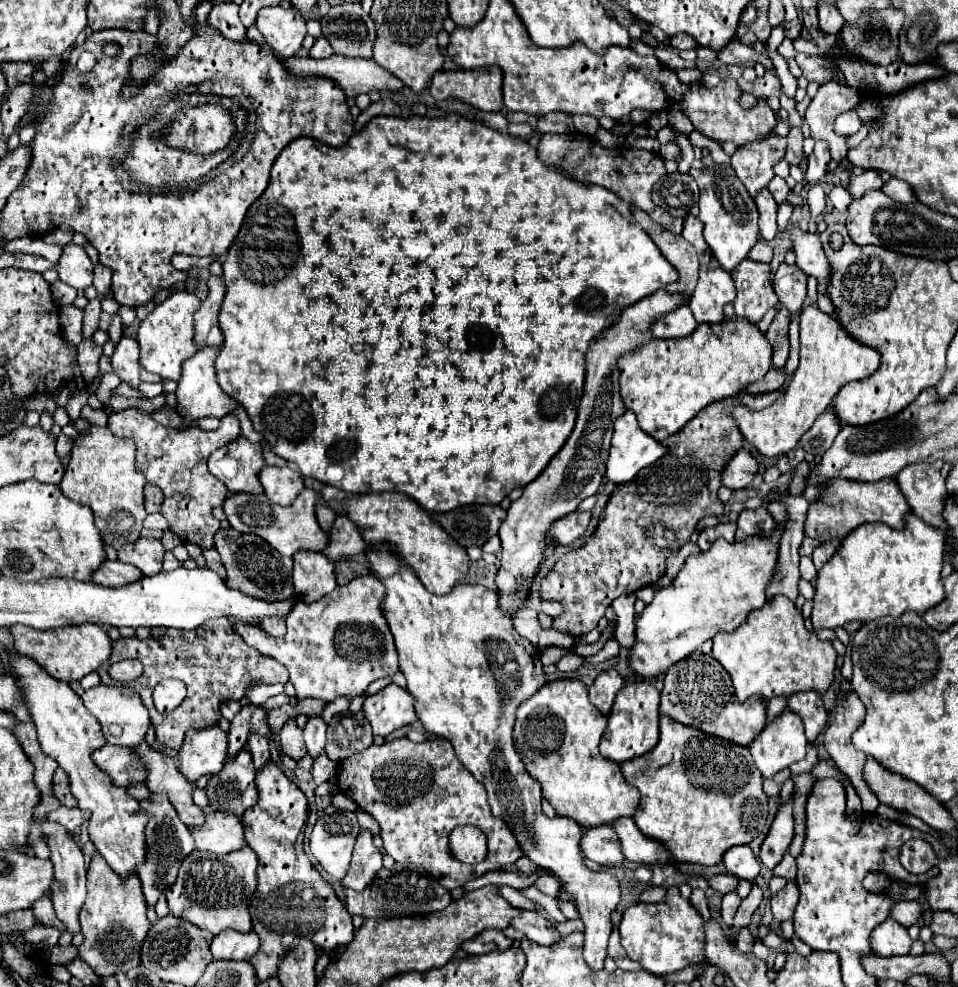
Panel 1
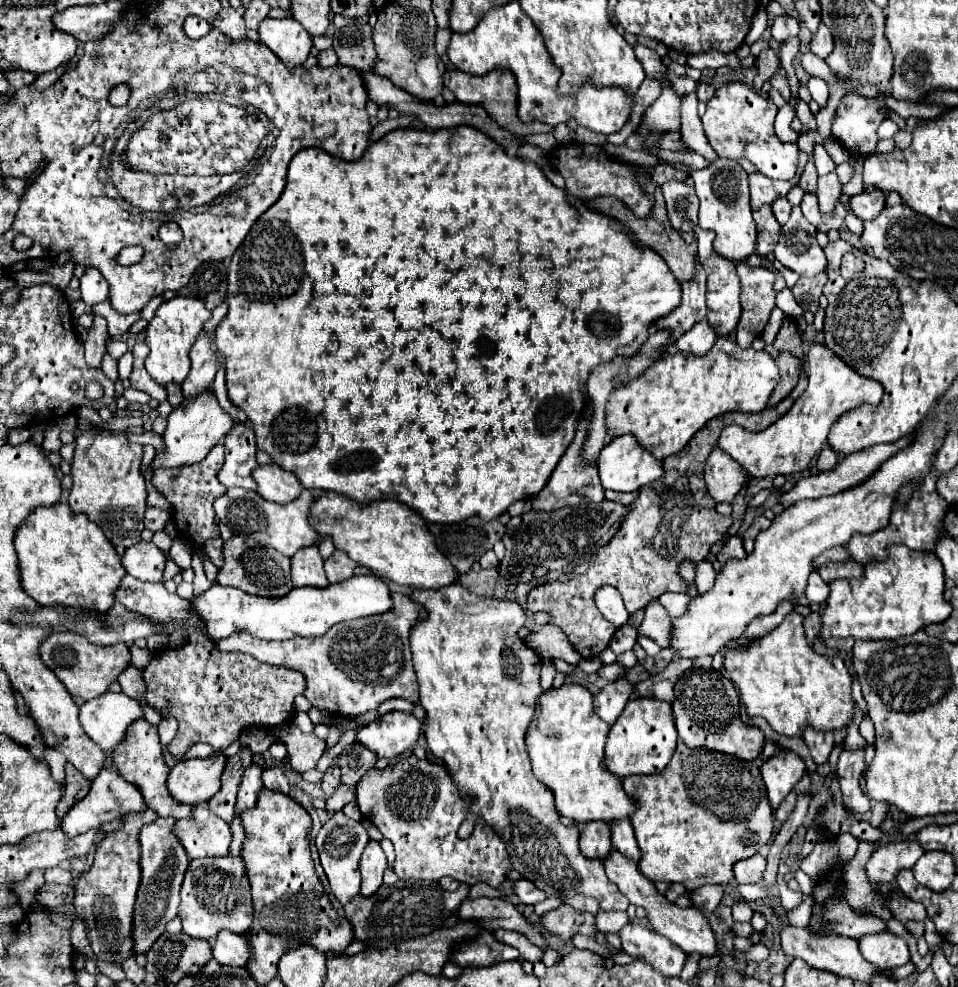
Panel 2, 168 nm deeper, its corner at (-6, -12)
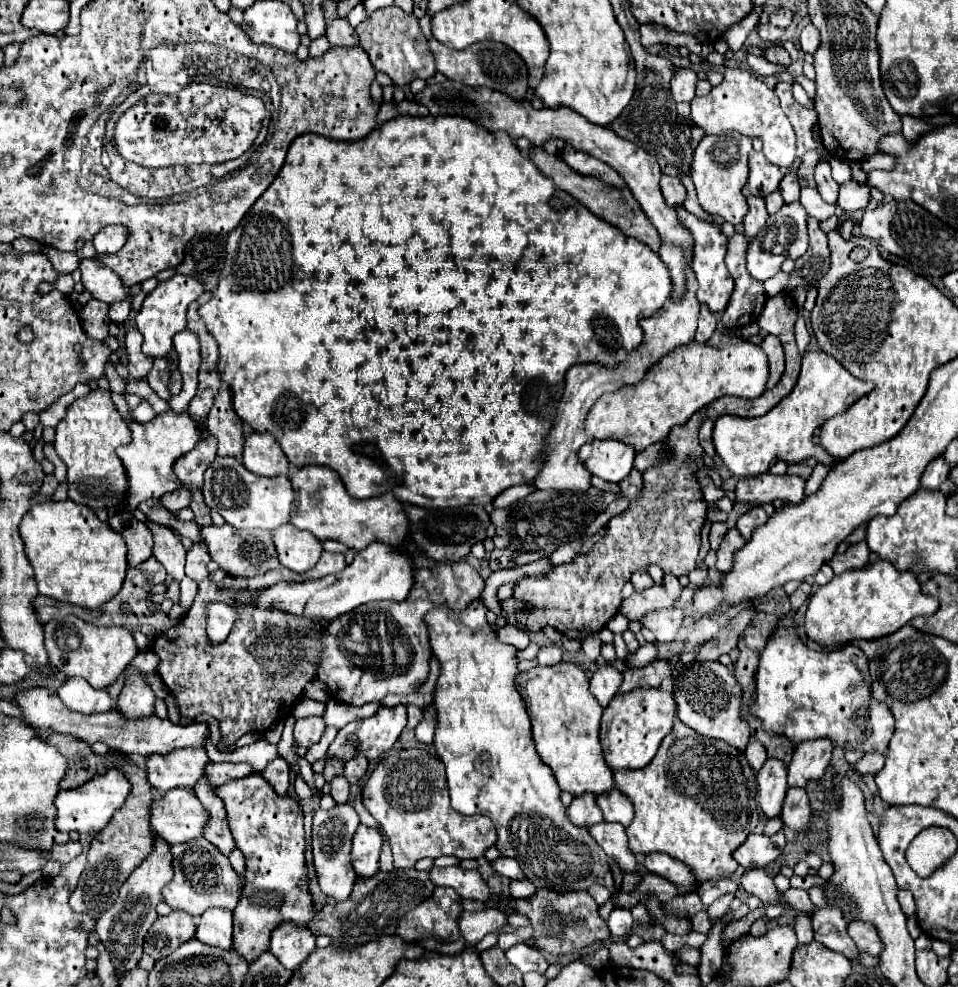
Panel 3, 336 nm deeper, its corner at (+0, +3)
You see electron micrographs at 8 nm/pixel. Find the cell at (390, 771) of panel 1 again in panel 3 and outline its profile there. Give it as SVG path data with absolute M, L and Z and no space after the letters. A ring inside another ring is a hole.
M420 748L390 750L386 758L382 758L378 766L372 770L370 780L366 782L362 790L362 802L366 810L382 824L392 846L396 868L410 868L418 860L428 856L430 858L438 858L438 856L480 858L484 856L486 848L494 846L494 840L496 840L496 832L488 816L460 816L460 812L456 812L450 806L444 764L436 756L430 756L426 750L420 750Z

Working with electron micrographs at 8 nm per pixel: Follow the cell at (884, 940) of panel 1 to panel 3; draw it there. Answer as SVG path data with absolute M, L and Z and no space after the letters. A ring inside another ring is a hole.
M852 920L848 924L848 934L856 942L860 952L866 952L870 956L878 956L882 952L882 940L880 940L874 924L862 922L862 920Z

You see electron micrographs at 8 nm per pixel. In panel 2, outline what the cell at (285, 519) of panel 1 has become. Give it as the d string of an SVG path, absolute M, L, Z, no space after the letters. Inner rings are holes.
M238 487L238 489L228 489L226 495L216 499L214 509L216 509L216 515L220 517L220 521L234 535L244 535L246 539L252 537L260 543L266 543L266 545L274 547L282 555L292 557L298 549L312 547L320 539L318 531L314 531L308 523L308 511L310 511L312 503L314 503L314 497L308 489L304 489L302 495L296 501L292 501L288 505L278 505L278 503L270 503L270 501L262 499L254 491L244 491L244 489Z

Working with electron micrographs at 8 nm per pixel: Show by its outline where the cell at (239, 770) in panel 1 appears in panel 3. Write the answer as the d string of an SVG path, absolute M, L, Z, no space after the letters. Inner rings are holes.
M210 762L206 766L206 778L210 784L220 786L228 780L234 778L244 778L248 774L252 774L252 766L250 764L230 764L230 762Z

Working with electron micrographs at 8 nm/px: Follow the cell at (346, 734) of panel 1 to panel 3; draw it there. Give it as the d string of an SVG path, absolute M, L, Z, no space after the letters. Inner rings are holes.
M356 756L356 760L350 760L346 762L344 766L346 770L346 780L350 782L350 786L356 786L356 782L366 774L368 770L368 760L364 756Z

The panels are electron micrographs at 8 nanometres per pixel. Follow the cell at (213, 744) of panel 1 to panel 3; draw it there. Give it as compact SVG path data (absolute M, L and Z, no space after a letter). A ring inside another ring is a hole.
M182 748L182 752L170 752L170 756L148 756L146 778L156 790L170 788L194 788L202 778L202 768L208 764L204 748Z

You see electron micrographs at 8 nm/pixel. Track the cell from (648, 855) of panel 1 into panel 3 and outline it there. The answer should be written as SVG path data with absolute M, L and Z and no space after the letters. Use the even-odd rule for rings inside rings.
M612 788L610 792L596 796L596 804L602 810L606 822L618 822L626 828L634 818L634 808L630 800L618 788Z

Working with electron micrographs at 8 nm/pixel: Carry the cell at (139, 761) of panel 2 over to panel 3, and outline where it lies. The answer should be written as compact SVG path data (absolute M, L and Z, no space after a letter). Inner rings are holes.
M126 670L124 672L126 682L118 696L116 708L128 716L128 718L140 718L154 714L154 692L150 684L144 680L144 674L140 670Z

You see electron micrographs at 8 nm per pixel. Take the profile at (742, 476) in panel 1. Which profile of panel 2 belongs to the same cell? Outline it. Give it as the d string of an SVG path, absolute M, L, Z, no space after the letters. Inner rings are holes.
M716 447L706 461L706 485L716 503L732 503L744 485L748 485L748 473L738 463L732 463L724 451Z

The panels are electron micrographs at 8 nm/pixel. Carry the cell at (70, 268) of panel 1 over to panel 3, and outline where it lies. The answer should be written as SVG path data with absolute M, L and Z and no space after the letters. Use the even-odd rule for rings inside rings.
M80 260L80 272L86 290L94 298L108 304L128 298L130 288L124 286L124 282L118 274L114 274L114 270L106 268L104 264L98 264L98 260Z

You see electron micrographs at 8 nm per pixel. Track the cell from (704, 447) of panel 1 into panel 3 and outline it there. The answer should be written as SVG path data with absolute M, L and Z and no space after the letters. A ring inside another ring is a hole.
M780 292L768 298L758 318L758 326L764 328L768 334L778 336L784 346L786 370L780 382L772 390L766 390L762 396L754 400L744 400L734 396L718 398L706 408L698 410L686 424L672 428L668 436L668 446L674 450L674 460L644 472L646 484L638 500L634 500L628 506L628 510L624 510L622 514L614 516L608 522L608 532L604 534L604 538L600 538L594 544L594 548L588 554L580 554L572 562L556 566L546 576L528 576L516 582L514 598L524 600L532 606L530 612L514 612L514 618L520 624L520 628L530 632L540 632L546 626L554 626L568 638L584 640L588 636L598 634L608 624L608 620L618 612L620 590L636 570L642 570L648 564L656 564L666 574L674 574L676 578L680 578L680 576L688 576L696 568L698 550L700 550L700 530L706 522L706 512L708 512L706 500L696 480L698 470L708 472L708 468L702 462L704 450L698 444L698 428L706 418L718 418L722 414L734 414L742 418L764 416L784 396L788 396L788 392L794 388L798 380L800 360L802 360L794 338L796 318L798 318L798 310L790 294ZM688 458L694 458L698 462L698 470L686 464Z

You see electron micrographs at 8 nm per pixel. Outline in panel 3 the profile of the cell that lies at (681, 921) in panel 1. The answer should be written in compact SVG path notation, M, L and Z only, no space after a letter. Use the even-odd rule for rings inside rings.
M614 908L610 918L608 918L608 928L610 928L610 934L616 936L616 938L626 938L628 934L632 934L632 914L630 914L630 910Z

